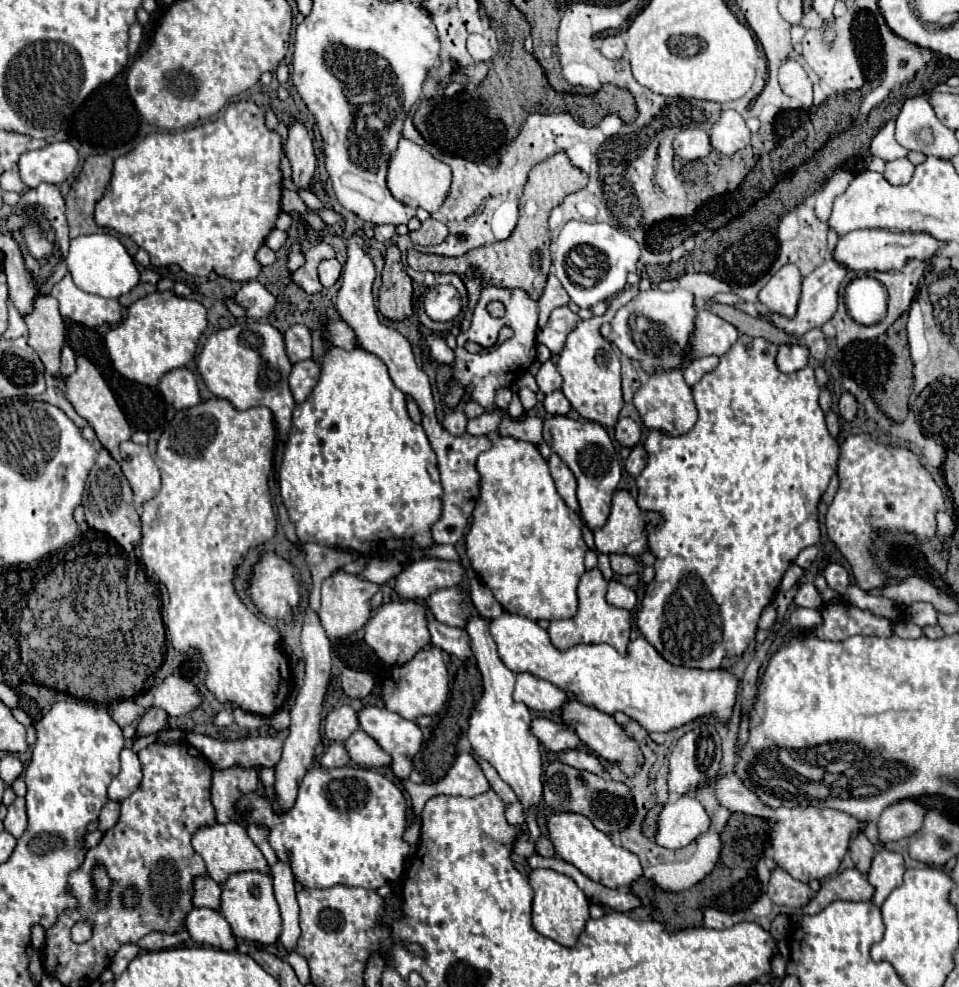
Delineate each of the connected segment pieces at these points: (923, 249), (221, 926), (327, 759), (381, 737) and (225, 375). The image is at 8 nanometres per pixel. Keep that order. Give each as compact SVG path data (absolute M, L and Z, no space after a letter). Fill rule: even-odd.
M863 229L839 237L833 249L833 259L837 259L837 263L841 263L843 267L849 267L849 271L891 271L905 267L909 259L931 257L941 245L943 241L937 241L925 233L891 233L887 229Z
M193 907L185 917L185 929L197 943L225 947L225 951L235 951L237 939L233 937L229 923L219 911L207 907Z
M331 743L319 763L323 767L345 767L345 765L349 765L349 761L351 759L349 759L349 753L345 751L345 745L343 743Z
M363 707L357 717L361 729L393 757L391 767L395 777L399 781L407 781L413 771L411 757L419 751L423 739L415 721L403 719L401 715L381 707Z
M251 323L249 325L233 325L221 331L215 331L207 337L199 359L197 369L207 389L215 397L225 397L237 409L249 407L269 407L275 415L279 437L287 439L291 429L291 413L295 407L295 399L289 391L289 371L291 361L285 353L283 335L269 323Z

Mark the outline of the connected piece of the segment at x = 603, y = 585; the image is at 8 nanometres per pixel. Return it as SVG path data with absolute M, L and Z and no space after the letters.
M599 567L585 571L585 575L581 577L581 583L579 583L579 589L577 589L577 595L579 595L577 615L569 621L551 621L551 627L547 631L551 637L551 643L559 651L567 651L581 643L607 643L621 653L627 651L629 633L631 633L631 613L627 609L609 605L605 601L605 591L607 591L607 581L605 581L603 573L599 571Z

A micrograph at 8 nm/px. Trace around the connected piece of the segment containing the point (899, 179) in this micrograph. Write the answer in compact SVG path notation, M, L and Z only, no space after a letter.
M895 159L895 161L889 161L887 163L887 169L885 169L885 179L893 185L903 185L903 183L909 183L911 175L915 171L915 165L909 161L909 159Z

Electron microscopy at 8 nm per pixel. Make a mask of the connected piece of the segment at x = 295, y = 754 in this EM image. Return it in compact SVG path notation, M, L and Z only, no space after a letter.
M303 609L303 631L301 631L301 647L303 647L303 659L305 659L305 681L297 693L295 705L291 707L291 725L289 735L283 745L281 761L275 767L275 793L277 793L277 811L285 811L295 803L297 787L305 775L305 771L313 765L313 751L315 745L321 741L321 713L323 713L323 697L329 687L331 679L331 643L319 623L319 617L315 613L307 613Z

